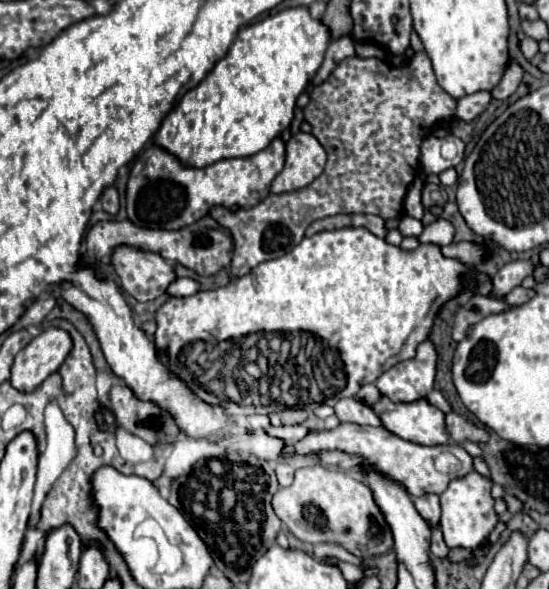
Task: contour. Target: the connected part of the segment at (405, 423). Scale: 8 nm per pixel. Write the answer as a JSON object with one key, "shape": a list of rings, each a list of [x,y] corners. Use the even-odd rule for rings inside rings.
{"shape":[[[383,396],[371,408],[377,412],[383,426],[403,440],[425,446],[451,444],[451,436],[445,430],[445,414],[431,406],[427,400],[395,404]]]}

